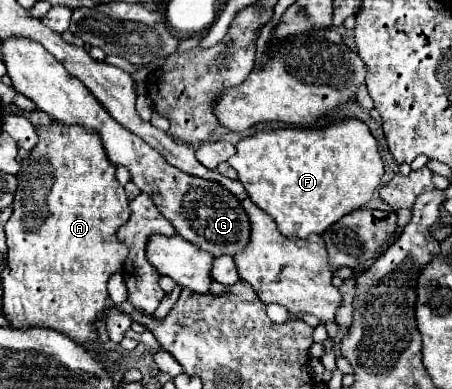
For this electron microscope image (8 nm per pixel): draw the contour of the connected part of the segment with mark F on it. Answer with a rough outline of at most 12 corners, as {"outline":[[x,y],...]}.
{"outline":[[363,121],[245,137],[229,165],[285,237],[377,191]]}

